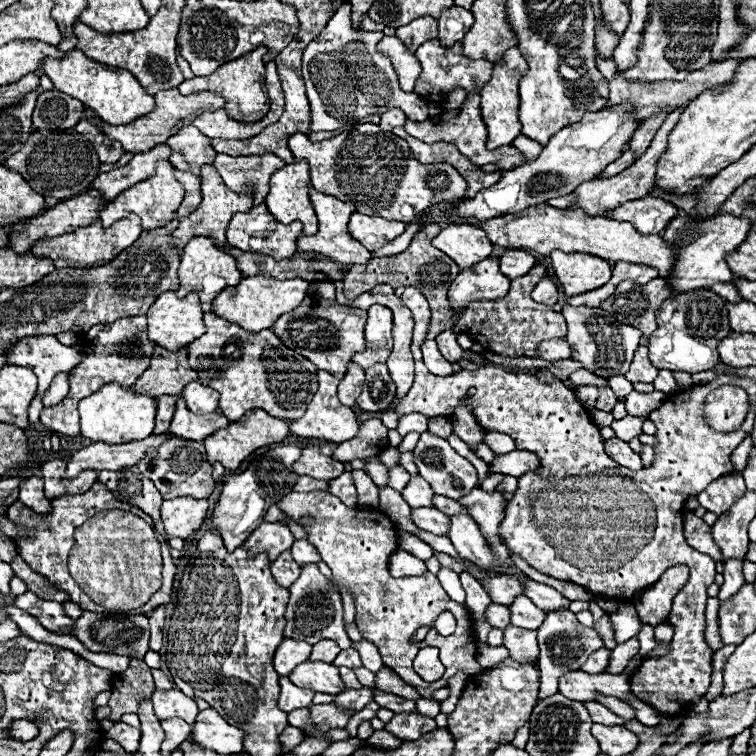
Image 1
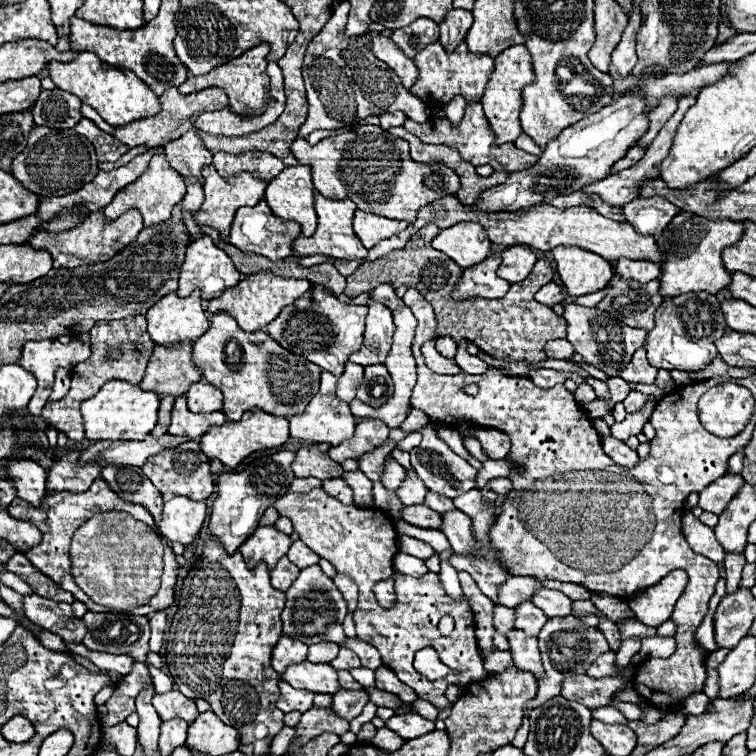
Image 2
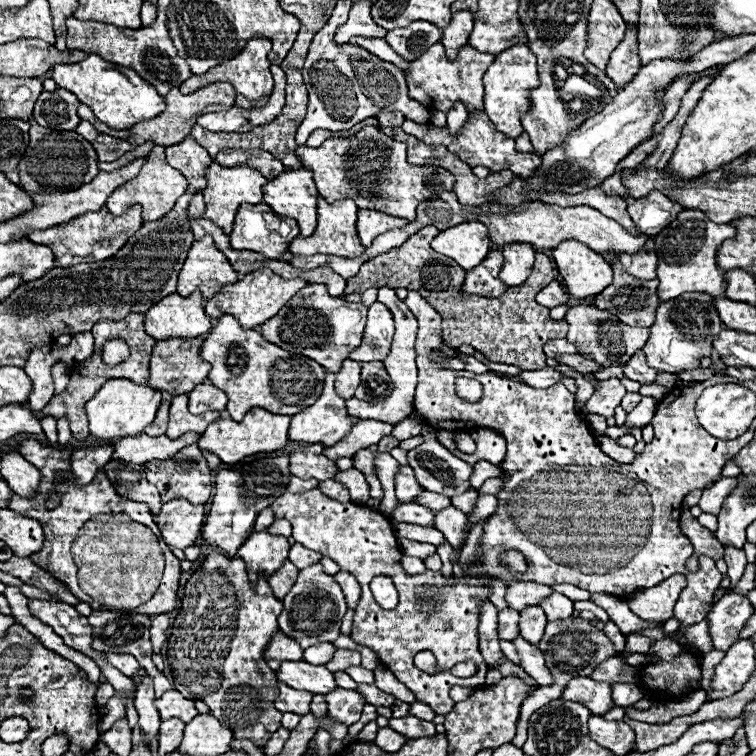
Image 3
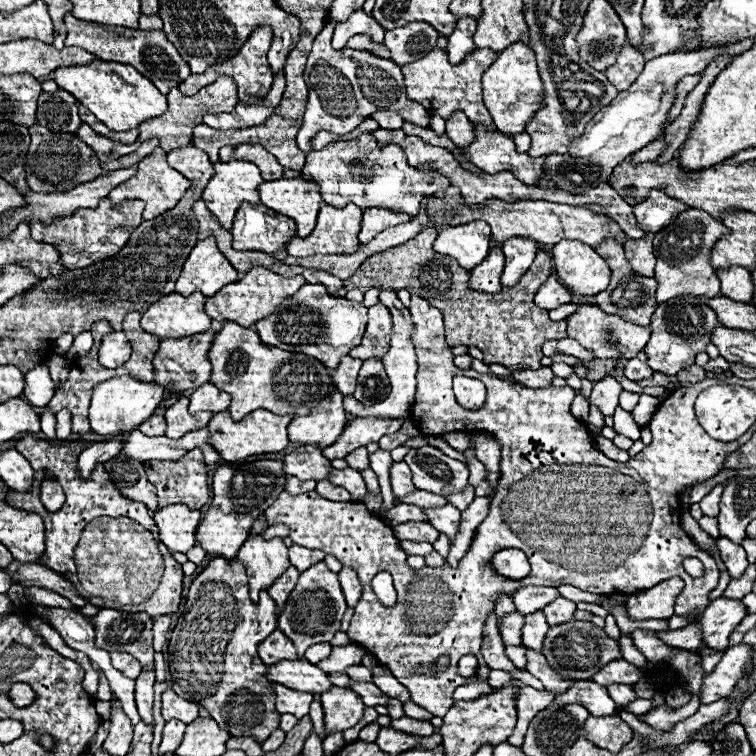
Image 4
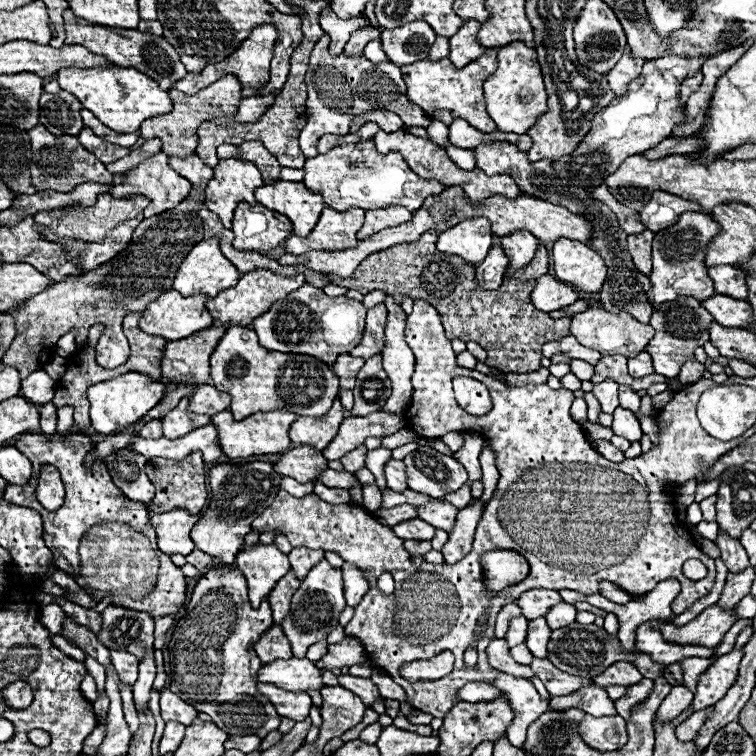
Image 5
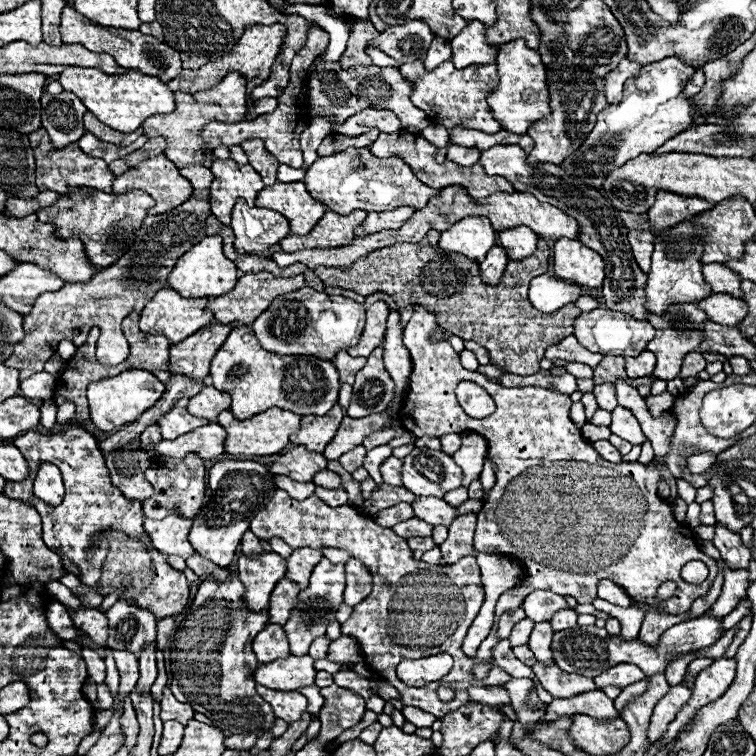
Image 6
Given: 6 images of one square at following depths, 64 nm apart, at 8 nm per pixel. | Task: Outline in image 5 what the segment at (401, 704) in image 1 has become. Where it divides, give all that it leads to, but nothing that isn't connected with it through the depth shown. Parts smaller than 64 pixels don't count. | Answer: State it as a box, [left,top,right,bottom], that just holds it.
[340,674,380,706]

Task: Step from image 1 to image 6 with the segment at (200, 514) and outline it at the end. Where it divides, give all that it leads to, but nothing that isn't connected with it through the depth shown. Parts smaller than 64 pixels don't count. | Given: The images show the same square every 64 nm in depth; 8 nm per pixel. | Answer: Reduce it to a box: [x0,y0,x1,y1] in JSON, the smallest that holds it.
[144,514,194,560]

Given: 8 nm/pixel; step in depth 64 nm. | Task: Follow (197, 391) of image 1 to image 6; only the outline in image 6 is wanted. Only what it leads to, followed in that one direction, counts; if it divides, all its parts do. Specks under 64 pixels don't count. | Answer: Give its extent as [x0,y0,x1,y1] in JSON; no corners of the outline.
[188,386,230,422]

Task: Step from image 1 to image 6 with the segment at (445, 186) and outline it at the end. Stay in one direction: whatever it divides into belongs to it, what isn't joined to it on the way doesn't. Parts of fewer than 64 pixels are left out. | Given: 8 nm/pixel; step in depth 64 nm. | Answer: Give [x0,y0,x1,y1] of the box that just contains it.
[302,146,440,214]

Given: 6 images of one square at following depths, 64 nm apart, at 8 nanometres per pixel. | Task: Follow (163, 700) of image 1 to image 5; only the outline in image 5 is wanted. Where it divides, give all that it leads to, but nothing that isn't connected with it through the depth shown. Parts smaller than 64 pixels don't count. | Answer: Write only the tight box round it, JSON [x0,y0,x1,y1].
[160,688,198,726]

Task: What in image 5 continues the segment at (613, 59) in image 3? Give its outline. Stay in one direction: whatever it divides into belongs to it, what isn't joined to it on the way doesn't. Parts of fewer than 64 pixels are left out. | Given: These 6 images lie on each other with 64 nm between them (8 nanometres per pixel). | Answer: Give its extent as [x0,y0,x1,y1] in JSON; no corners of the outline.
[606,48,646,96]

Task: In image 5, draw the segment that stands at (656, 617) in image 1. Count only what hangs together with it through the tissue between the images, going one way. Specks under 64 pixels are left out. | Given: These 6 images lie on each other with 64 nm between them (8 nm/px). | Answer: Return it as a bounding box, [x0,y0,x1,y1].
[560,578,680,652]

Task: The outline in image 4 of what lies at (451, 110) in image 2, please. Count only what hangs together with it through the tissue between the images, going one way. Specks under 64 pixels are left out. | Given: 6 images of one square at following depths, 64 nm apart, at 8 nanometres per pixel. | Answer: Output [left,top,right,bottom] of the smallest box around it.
[446,112,474,146]

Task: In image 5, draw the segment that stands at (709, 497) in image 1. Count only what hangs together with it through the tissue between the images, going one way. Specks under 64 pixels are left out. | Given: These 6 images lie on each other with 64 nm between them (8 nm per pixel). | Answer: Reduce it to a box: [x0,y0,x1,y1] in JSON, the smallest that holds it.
[700,494,716,522]

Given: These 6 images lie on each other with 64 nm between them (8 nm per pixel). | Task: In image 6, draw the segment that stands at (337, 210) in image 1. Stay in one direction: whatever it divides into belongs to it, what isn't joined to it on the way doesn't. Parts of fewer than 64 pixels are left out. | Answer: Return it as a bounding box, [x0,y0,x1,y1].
[280,210,366,252]

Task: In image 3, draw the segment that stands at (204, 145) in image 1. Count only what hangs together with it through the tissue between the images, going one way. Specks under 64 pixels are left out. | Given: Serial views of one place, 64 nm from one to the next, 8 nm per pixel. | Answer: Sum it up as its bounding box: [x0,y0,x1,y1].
[166,136,212,190]

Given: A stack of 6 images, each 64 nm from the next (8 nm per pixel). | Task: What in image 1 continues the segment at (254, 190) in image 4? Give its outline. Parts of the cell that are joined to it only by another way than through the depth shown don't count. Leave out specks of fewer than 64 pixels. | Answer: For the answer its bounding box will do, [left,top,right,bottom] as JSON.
[172,164,252,252]

